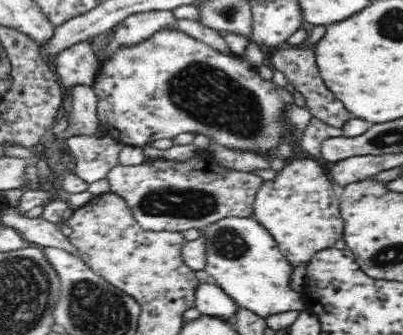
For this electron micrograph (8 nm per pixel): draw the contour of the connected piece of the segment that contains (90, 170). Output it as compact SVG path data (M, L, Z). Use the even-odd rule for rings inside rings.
M78 134L68 138L67 143L74 155L71 169L88 184L106 178L108 170L120 164L118 154L125 146L109 134L98 138Z

